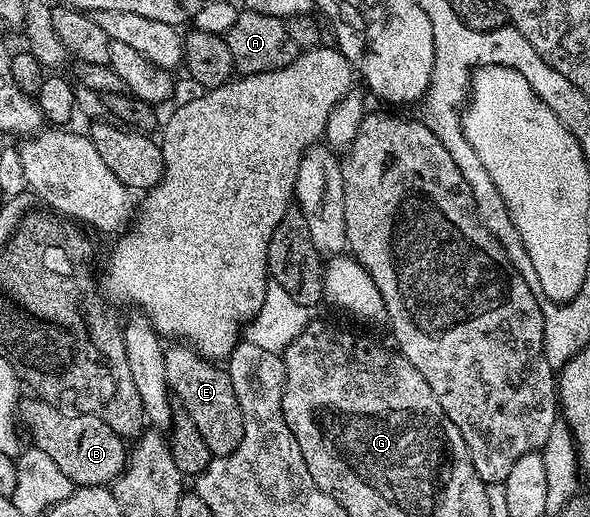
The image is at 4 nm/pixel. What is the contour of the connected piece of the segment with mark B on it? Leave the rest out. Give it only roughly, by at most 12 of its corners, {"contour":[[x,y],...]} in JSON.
{"contour":[[23,401],[30,442],[75,487],[106,486],[127,443],[104,420]]}

